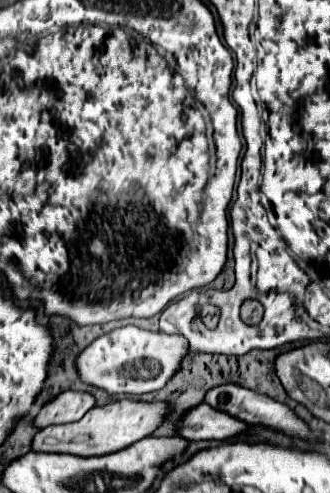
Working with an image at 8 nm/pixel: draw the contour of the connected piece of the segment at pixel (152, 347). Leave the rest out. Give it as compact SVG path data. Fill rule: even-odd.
M127 325L97 337L87 347L87 351L83 351L83 355L77 359L77 367L79 367L79 377L85 383L101 387L107 393L143 395L165 387L167 381L181 369L181 363L189 353L191 351L183 335L167 335L161 331L155 333L155 331L139 329L135 325Z

